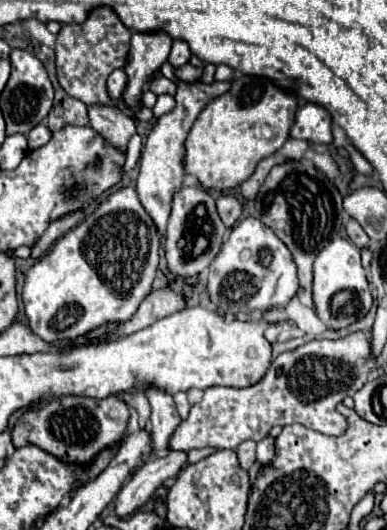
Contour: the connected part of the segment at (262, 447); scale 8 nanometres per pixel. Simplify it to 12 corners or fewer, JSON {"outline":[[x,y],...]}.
{"outline":[[264,437],[258,443],[256,459],[262,467],[272,463],[274,439]]}

